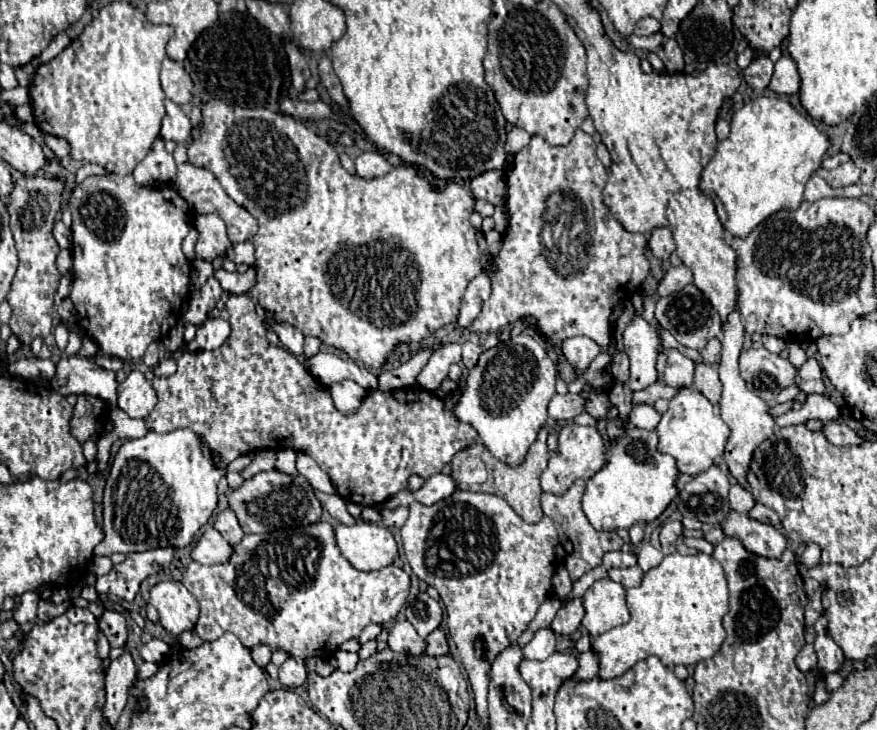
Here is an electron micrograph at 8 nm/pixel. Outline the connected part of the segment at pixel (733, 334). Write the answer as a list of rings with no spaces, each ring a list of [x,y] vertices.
[[[734,310],[726,324],[722,326],[722,362],[718,364],[718,370],[720,370],[720,380],[722,380],[722,400],[720,400],[720,416],[722,420],[728,424],[730,428],[730,436],[726,440],[726,450],[724,450],[724,462],[728,464],[728,470],[734,478],[738,478],[738,482],[742,486],[748,488],[748,482],[746,482],[746,472],[748,472],[748,464],[750,464],[750,458],[752,458],[752,452],[756,450],[756,446],[766,440],[772,432],[774,432],[774,418],[772,414],[768,412],[768,404],[758,398],[756,394],[752,394],[752,390],[746,388],[746,382],[744,378],[740,378],[740,370],[738,370],[738,356],[742,352],[742,346],[744,346],[744,322],[740,318],[740,312]]]

